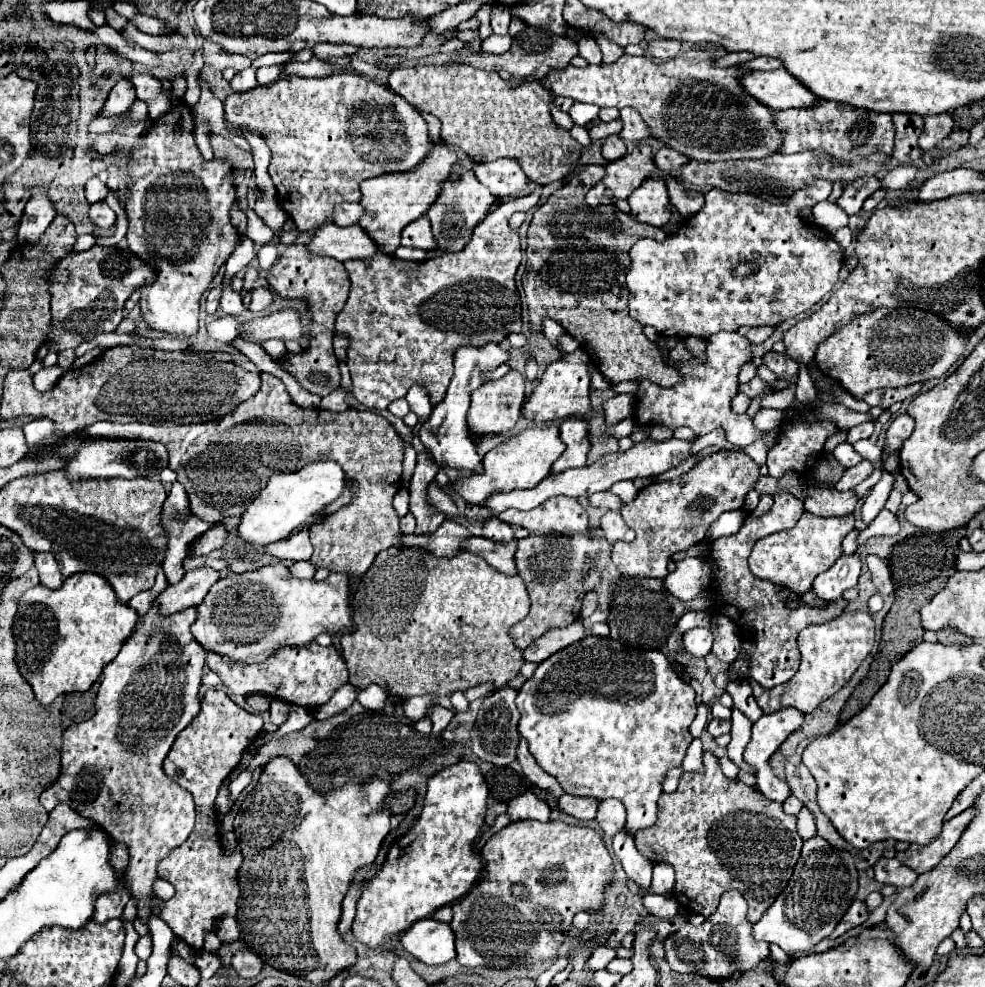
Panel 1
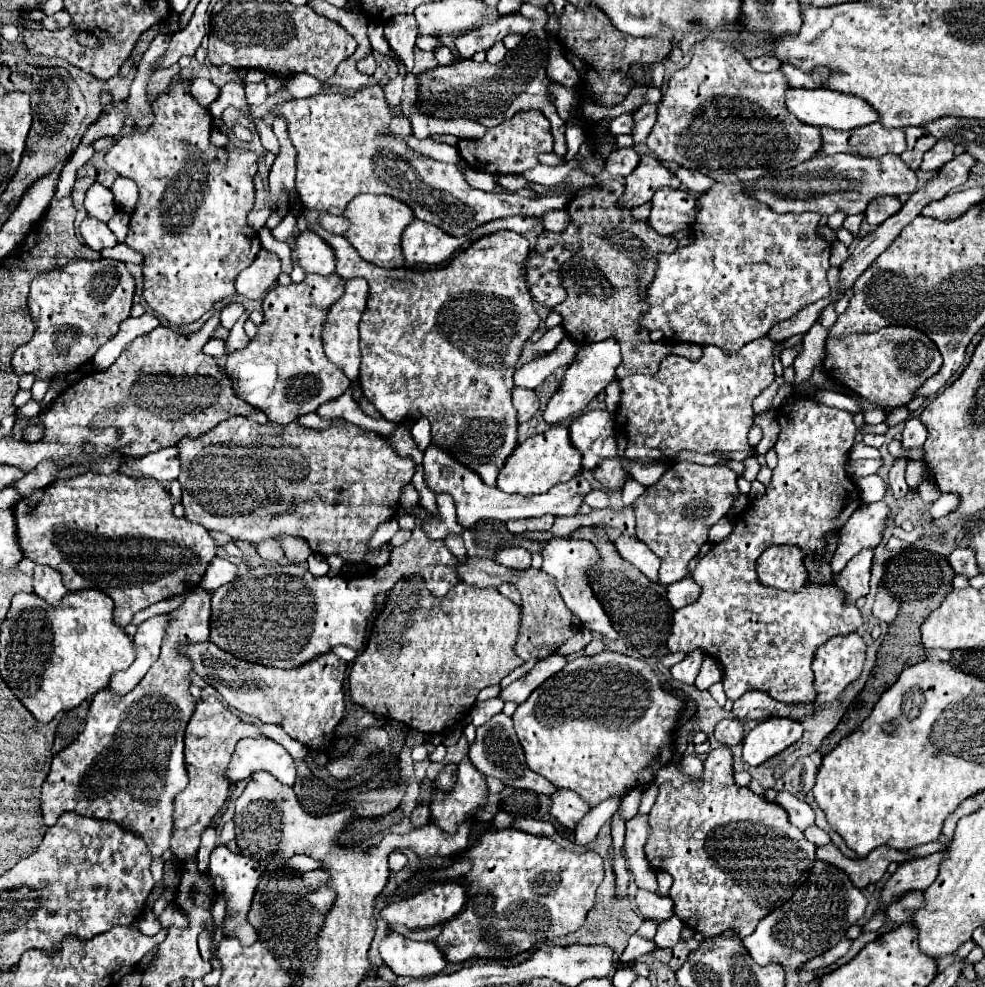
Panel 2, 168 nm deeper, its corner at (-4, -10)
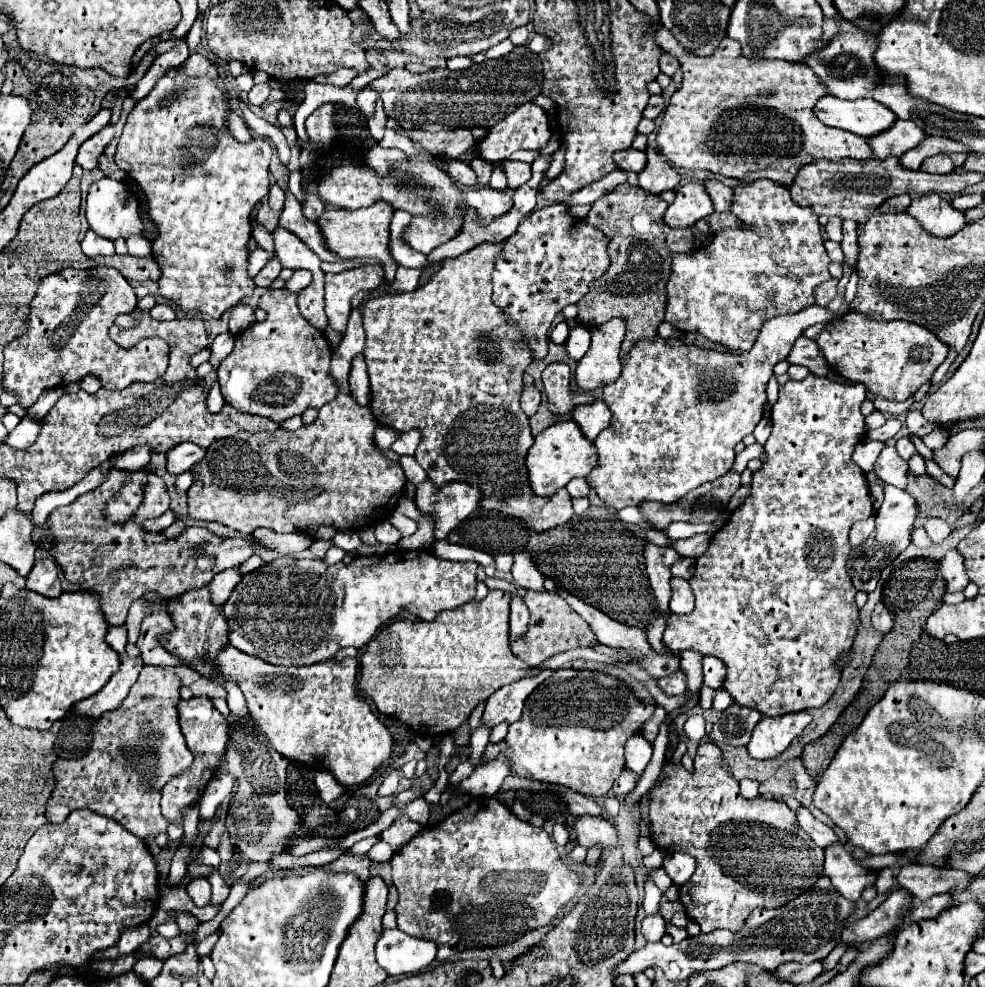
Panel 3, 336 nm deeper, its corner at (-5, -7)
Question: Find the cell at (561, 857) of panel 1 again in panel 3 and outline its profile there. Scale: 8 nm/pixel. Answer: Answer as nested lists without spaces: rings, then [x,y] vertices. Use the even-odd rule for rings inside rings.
[[[473,798],[469,804],[465,804],[461,810],[453,812],[451,816],[447,816],[443,822],[439,822],[437,826],[427,826],[423,828],[419,834],[415,834],[409,844],[405,844],[403,848],[395,850],[393,858],[391,858],[391,874],[393,874],[393,884],[397,886],[399,892],[399,902],[397,902],[397,928],[413,934],[417,938],[425,938],[425,940],[433,940],[437,944],[437,960],[445,962],[449,960],[453,954],[463,952],[467,948],[485,948],[485,946],[503,946],[507,942],[513,942],[517,938],[521,938],[523,934],[527,934],[529,930],[547,926],[561,910],[563,906],[567,906],[581,890],[583,890],[583,880],[579,874],[571,872],[559,858],[555,842],[551,840],[551,836],[543,830],[543,828],[535,828],[529,822],[519,820],[507,806],[503,806],[499,800],[495,798]]]

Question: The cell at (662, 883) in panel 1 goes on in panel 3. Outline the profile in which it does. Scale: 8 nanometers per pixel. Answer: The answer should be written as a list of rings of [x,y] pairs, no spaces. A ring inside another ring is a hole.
[[[683,852],[667,854],[663,868],[675,886],[683,886],[695,872],[695,860]]]

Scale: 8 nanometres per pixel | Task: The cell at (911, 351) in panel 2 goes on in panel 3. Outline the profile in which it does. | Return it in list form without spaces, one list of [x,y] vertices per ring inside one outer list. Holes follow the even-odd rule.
[[[847,312],[845,316],[827,322],[815,342],[827,364],[849,382],[863,384],[873,396],[893,400],[905,400],[913,396],[921,384],[929,382],[949,350],[945,342],[919,324],[873,320],[861,312]]]

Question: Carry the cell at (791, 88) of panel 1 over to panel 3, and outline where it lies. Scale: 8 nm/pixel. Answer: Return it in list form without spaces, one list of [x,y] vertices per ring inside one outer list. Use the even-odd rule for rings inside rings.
[[[823,96],[815,104],[815,116],[831,128],[847,130],[863,138],[877,136],[893,126],[897,116],[875,100],[841,100],[835,96]]]

